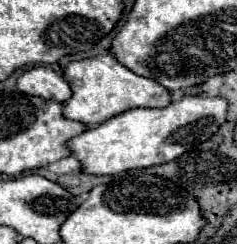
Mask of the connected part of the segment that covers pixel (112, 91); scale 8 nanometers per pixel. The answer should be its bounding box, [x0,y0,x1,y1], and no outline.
[63,54,171,128]

